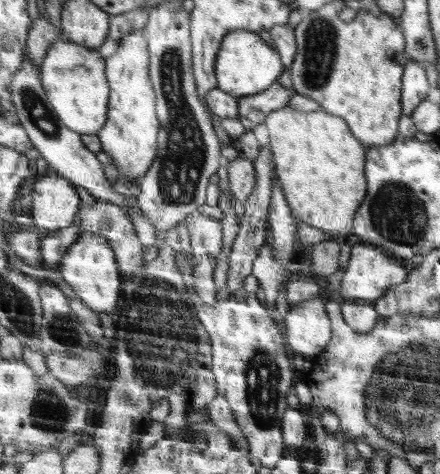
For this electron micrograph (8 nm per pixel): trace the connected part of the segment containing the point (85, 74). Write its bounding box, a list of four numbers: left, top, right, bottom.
[41,31,111,134]

